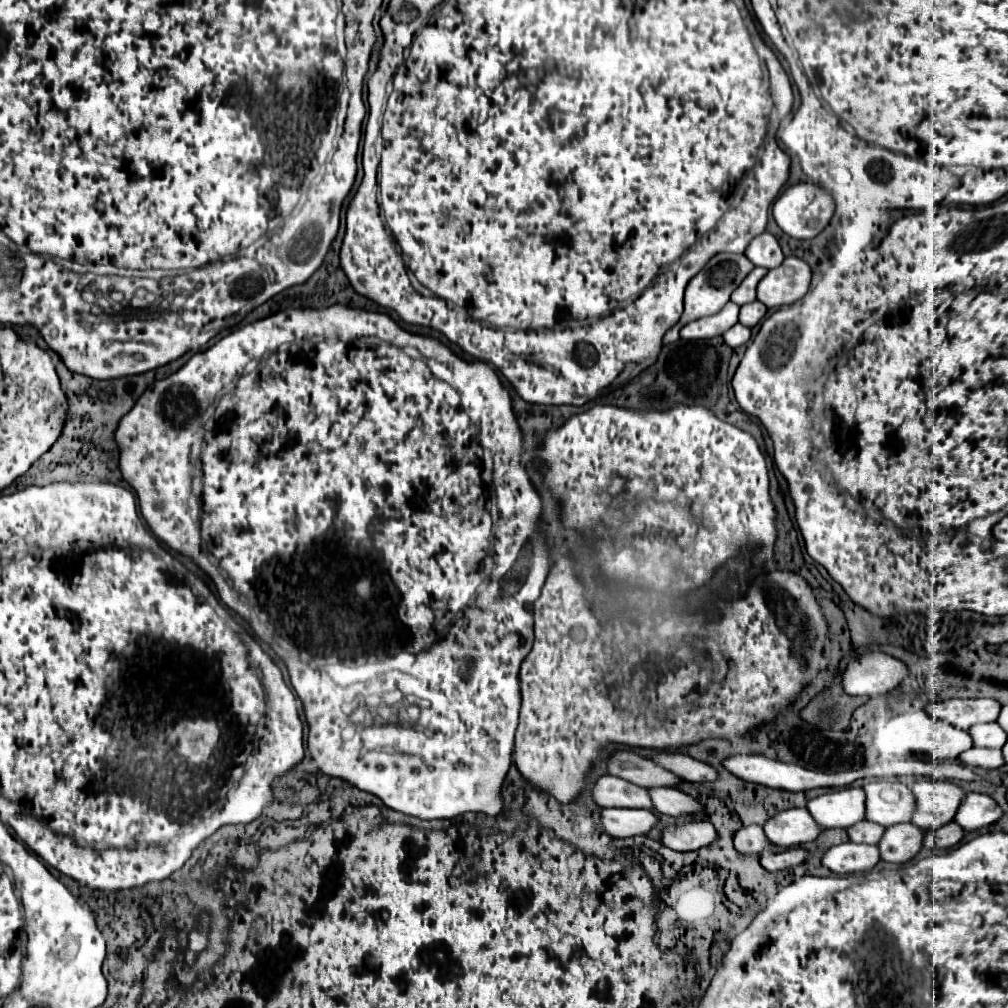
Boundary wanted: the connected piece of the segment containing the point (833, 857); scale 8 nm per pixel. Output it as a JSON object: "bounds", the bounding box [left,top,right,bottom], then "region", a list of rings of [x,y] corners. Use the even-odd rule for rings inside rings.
{"bounds":[821,842,881,874],"region":[[[845,842],[827,850],[821,862],[825,868],[829,868],[835,874],[853,874],[853,872],[865,872],[873,868],[879,860],[881,858],[877,846]]]}

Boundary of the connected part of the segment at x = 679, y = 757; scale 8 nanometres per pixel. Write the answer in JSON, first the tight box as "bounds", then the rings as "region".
{"bounds":[651,750,717,782],"region":[[[657,750],[651,760],[657,766],[663,766],[667,770],[671,770],[673,774],[677,774],[683,780],[689,782],[707,782],[707,780],[715,780],[717,772],[715,768],[711,768],[709,764],[703,764],[687,754],[679,754],[679,752],[665,752],[665,750]]]}

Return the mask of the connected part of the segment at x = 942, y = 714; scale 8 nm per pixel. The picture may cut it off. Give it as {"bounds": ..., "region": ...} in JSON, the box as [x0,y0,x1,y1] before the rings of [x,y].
{"bounds":[927,698,1001,730],"region":[[[971,698],[971,700],[943,700],[927,704],[927,712],[959,730],[969,730],[979,722],[995,722],[1001,704],[991,698]]]}

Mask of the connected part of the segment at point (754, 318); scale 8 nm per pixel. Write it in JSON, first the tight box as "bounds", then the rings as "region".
{"bounds":[739,300,767,328],"region":[[[759,300],[755,302],[749,302],[749,304],[743,304],[741,308],[741,314],[739,314],[739,322],[747,328],[753,328],[755,324],[759,324],[763,320],[763,316],[767,314],[767,306],[761,304]]]}

